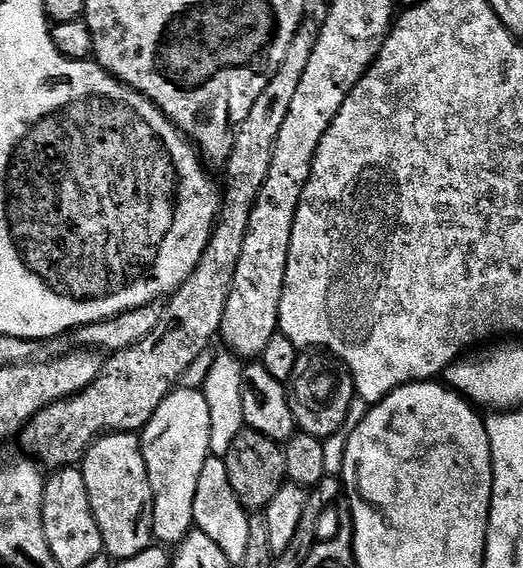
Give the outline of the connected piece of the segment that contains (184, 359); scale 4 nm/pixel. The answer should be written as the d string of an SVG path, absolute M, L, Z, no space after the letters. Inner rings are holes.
M303 21L300 24L298 32L292 37L292 45L288 45L288 53L284 53L284 61L280 61L280 69L276 69L272 81L268 81L264 93L260 93L260 97L256 97L256 105L252 105L248 117L244 117L244 121L238 126L232 153L224 164L226 187L224 183L222 207L218 210L218 221L214 224L214 232L208 241L208 249L204 249L204 257L200 257L196 269L192 269L192 273L182 282L181 287L169 296L167 303L170 304L161 308L162 316L156 329L152 329L152 333L148 333L148 337L144 337L144 341L123 351L113 352L103 362L96 381L92 381L92 385L88 385L88 389L40 409L40 413L32 416L19 432L18 442L20 441L21 447L26 450L23 452L27 456L37 457L43 468L61 469L81 464L86 450L94 444L95 439L99 439L107 433L141 432L142 428L148 425L148 421L152 421L156 409L160 409L164 397L168 397L171 391L175 390L176 384L181 380L192 361L209 348L212 344L210 342L216 339L221 332L224 305L228 305L228 293L232 289L232 281L236 277L236 265L240 265L240 252L244 249L248 221L252 217L256 197L260 193L264 181L268 181L268 169L272 166L272 153L276 149L276 136L284 126L284 120L288 118L294 94L304 77L308 61L312 58L312 52L316 49L318 29L317 22Z

